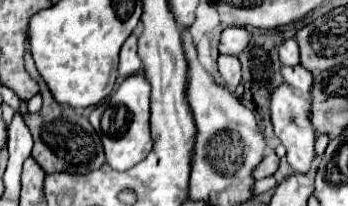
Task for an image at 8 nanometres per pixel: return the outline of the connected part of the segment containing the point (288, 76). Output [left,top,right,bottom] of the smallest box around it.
[282,65,314,93]

